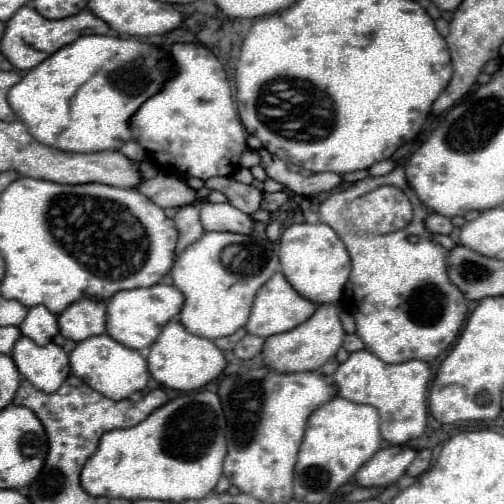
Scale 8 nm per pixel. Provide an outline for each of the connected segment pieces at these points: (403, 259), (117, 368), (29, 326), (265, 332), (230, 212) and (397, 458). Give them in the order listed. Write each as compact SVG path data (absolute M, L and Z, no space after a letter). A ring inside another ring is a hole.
M398 165L384 177L366 177L348 189L330 195L320 205L318 215L322 223L330 225L340 235L350 253L352 273L344 289L344 303L348 303L348 311L356 317L356 333L364 341L366 349L386 363L406 363L410 359L434 361L438 355L442 355L456 341L464 325L466 297L448 279L448 251L434 243L432 233L424 227L428 209L406 183L404 169ZM382 185L404 187L404 193L414 207L412 223L406 229L388 235L350 233L350 225L342 217L342 207L354 197L374 191ZM410 237L418 237L418 241L412 243Z
M106 333L80 341L76 345L76 349L70 353L70 367L72 367L74 375L84 379L84 383L88 383L92 389L96 389L102 395L116 399L116 401L128 399L132 393L142 391L150 377L146 359L136 349L130 349L130 347L114 341Z
M36 305L28 309L26 319L20 323L22 335L30 337L36 345L46 345L58 335L58 323L56 315L52 315L44 305Z
M274 273L272 279L268 283L264 283L264 287L258 291L254 305L252 305L252 313L250 319L246 323L246 331L258 337L272 337L276 333L284 333L290 331L292 327L298 327L300 323L304 323L312 313L316 311L316 303L304 299L302 295L298 295L292 285L284 279L282 273Z
M204 201L200 205L200 221L204 231L232 231L244 235L252 231L252 219L230 203Z
M394 445L380 449L360 471L354 475L358 487L388 487L396 483L414 461L416 451L406 445Z

